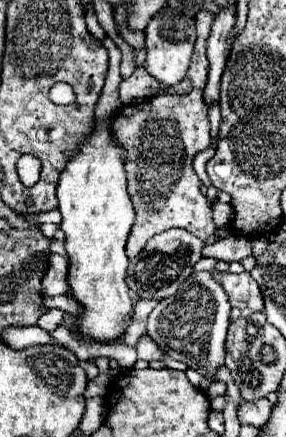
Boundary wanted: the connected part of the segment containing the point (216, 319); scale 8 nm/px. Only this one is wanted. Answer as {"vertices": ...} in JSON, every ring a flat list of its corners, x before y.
{"vertices":[[196,273,190,275,172,297,162,299,154,307,154,311,148,315,146,333,172,359,182,361,202,375,214,379,216,367,224,363,224,339,230,325,230,309,228,297,214,281,212,273]]}

